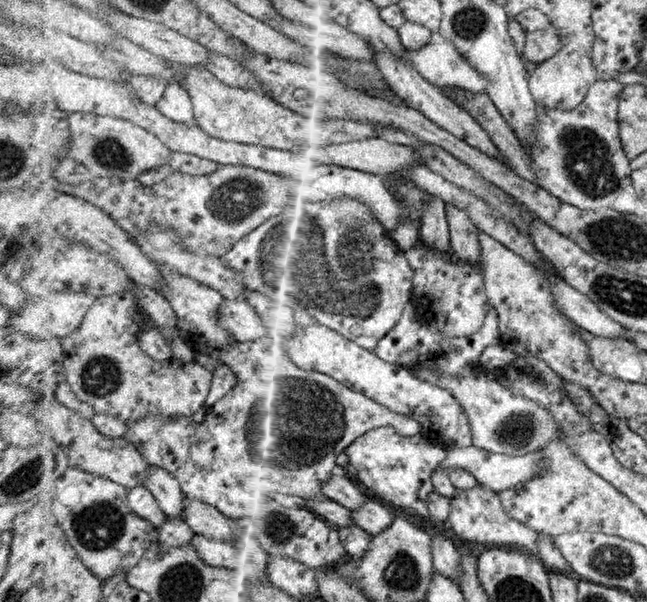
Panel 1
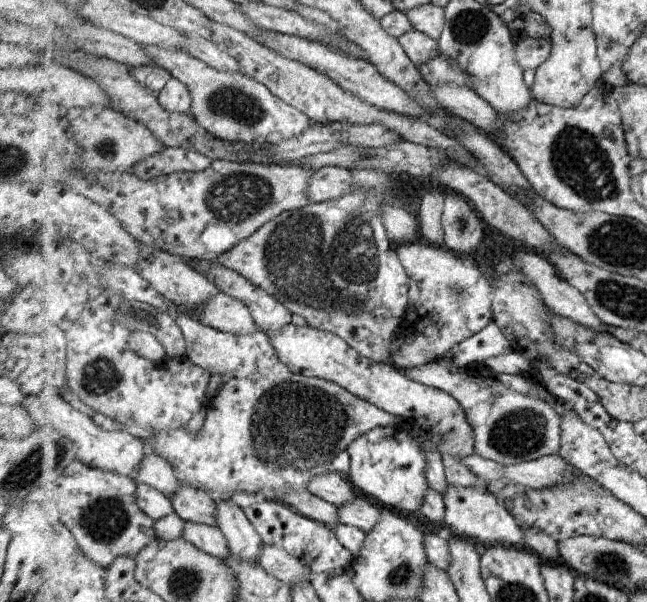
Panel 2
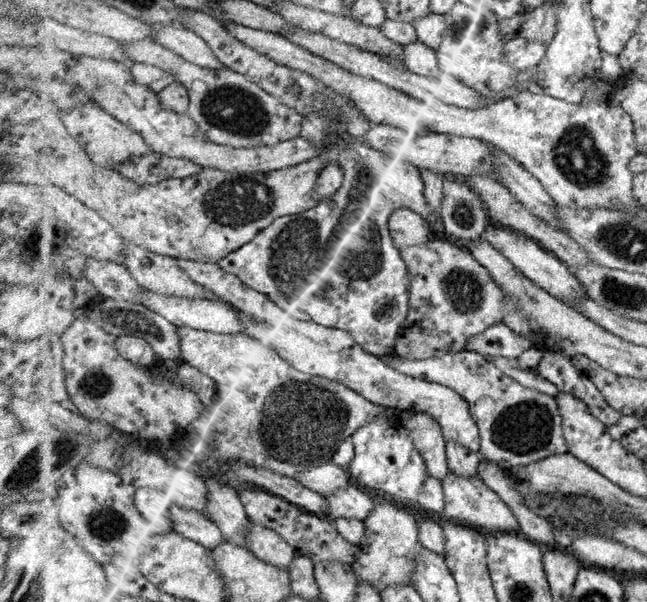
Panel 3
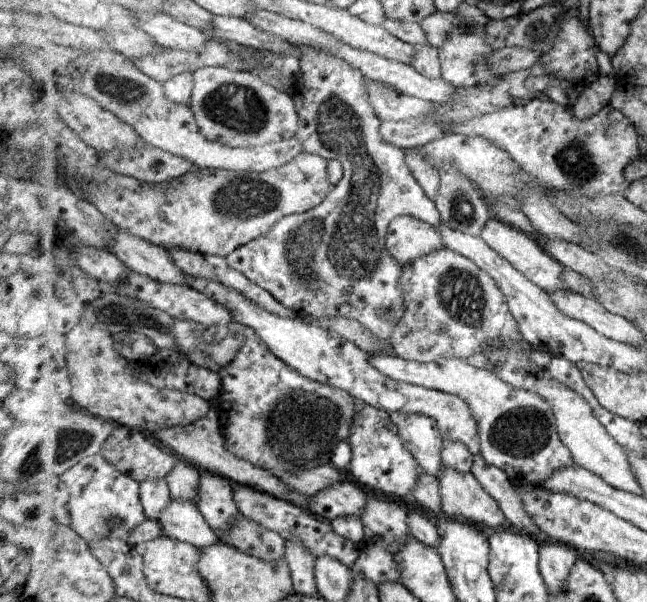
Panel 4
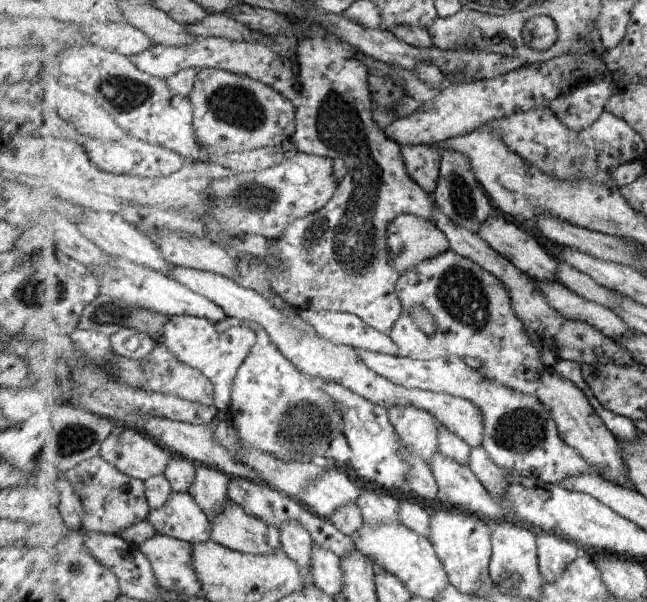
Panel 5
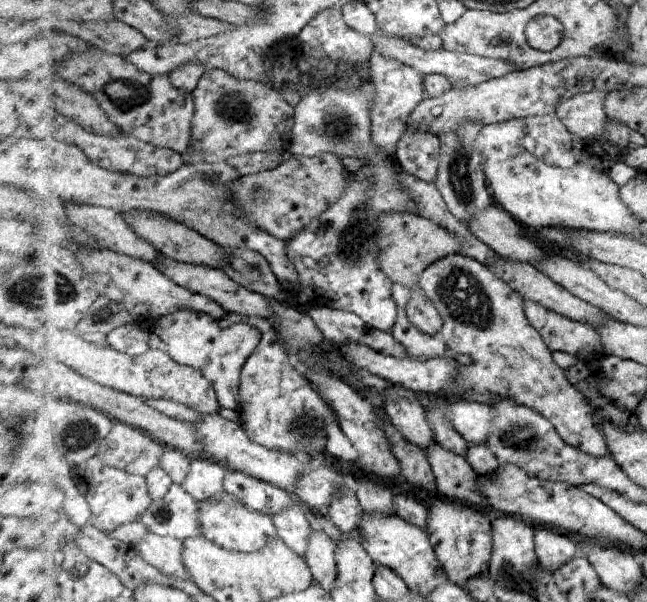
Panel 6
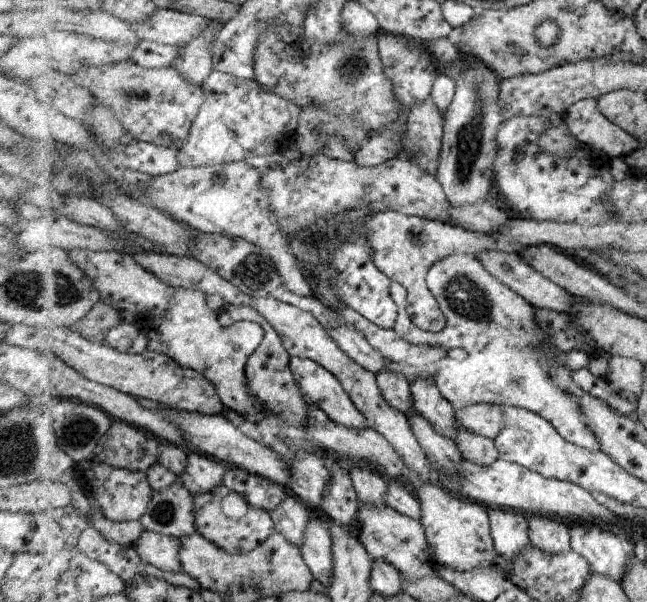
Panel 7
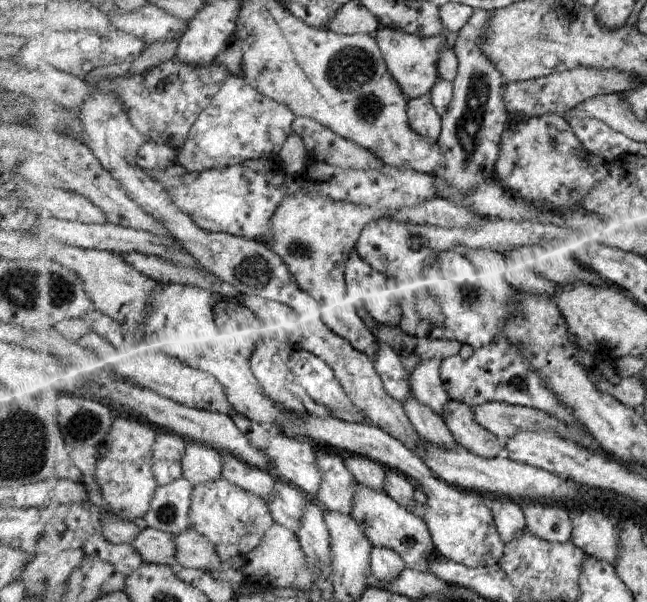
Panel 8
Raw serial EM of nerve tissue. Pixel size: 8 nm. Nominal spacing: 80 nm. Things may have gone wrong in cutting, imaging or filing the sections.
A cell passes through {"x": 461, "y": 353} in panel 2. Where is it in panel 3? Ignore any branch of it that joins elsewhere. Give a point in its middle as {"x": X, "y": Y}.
{"x": 499, "y": 340}

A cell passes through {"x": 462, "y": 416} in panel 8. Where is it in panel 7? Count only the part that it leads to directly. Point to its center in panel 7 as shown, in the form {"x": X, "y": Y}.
{"x": 474, "y": 447}

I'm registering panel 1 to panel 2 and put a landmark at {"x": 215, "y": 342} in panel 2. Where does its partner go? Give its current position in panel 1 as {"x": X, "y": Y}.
{"x": 215, "y": 346}

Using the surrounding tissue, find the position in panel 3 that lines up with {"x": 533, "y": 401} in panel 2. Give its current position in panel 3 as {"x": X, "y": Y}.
{"x": 535, "y": 397}

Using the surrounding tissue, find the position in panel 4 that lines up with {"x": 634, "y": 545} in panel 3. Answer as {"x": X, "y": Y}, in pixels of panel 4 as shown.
{"x": 632, "y": 549}

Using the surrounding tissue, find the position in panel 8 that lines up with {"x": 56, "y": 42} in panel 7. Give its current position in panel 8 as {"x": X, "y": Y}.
{"x": 52, "y": 43}

